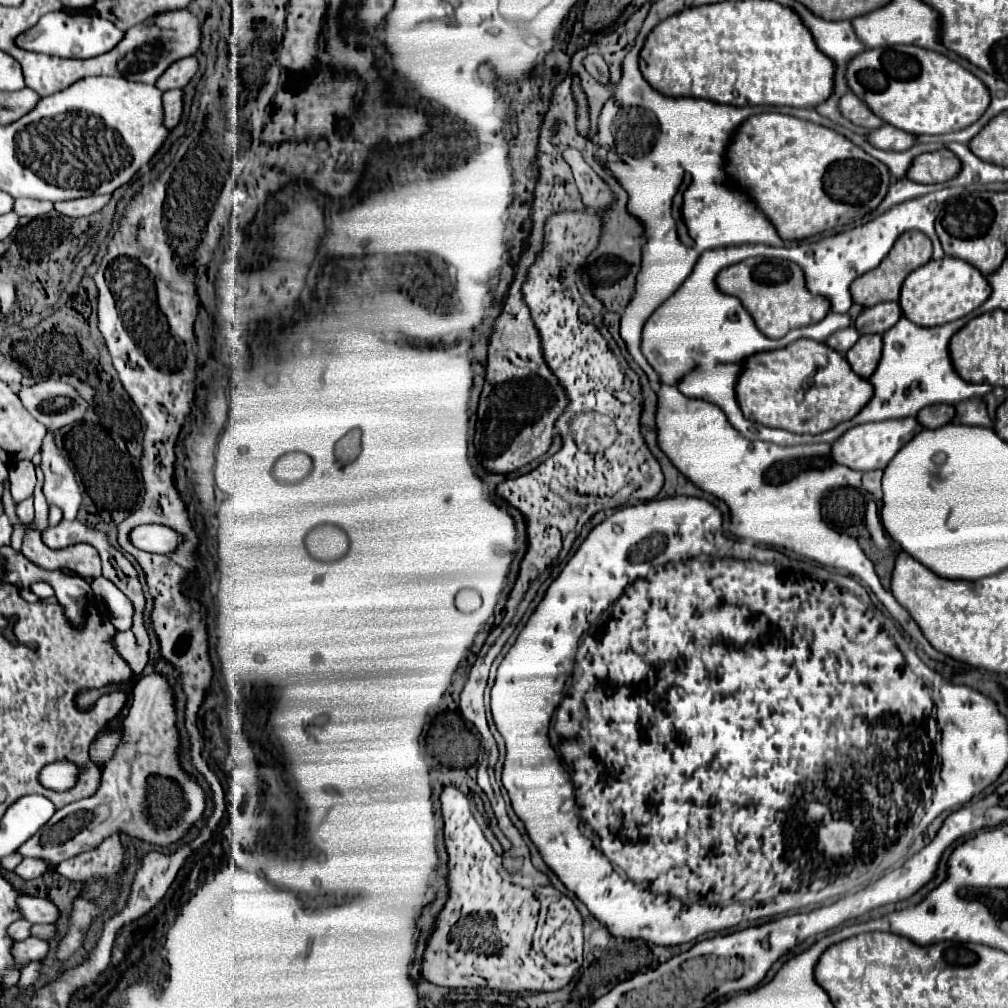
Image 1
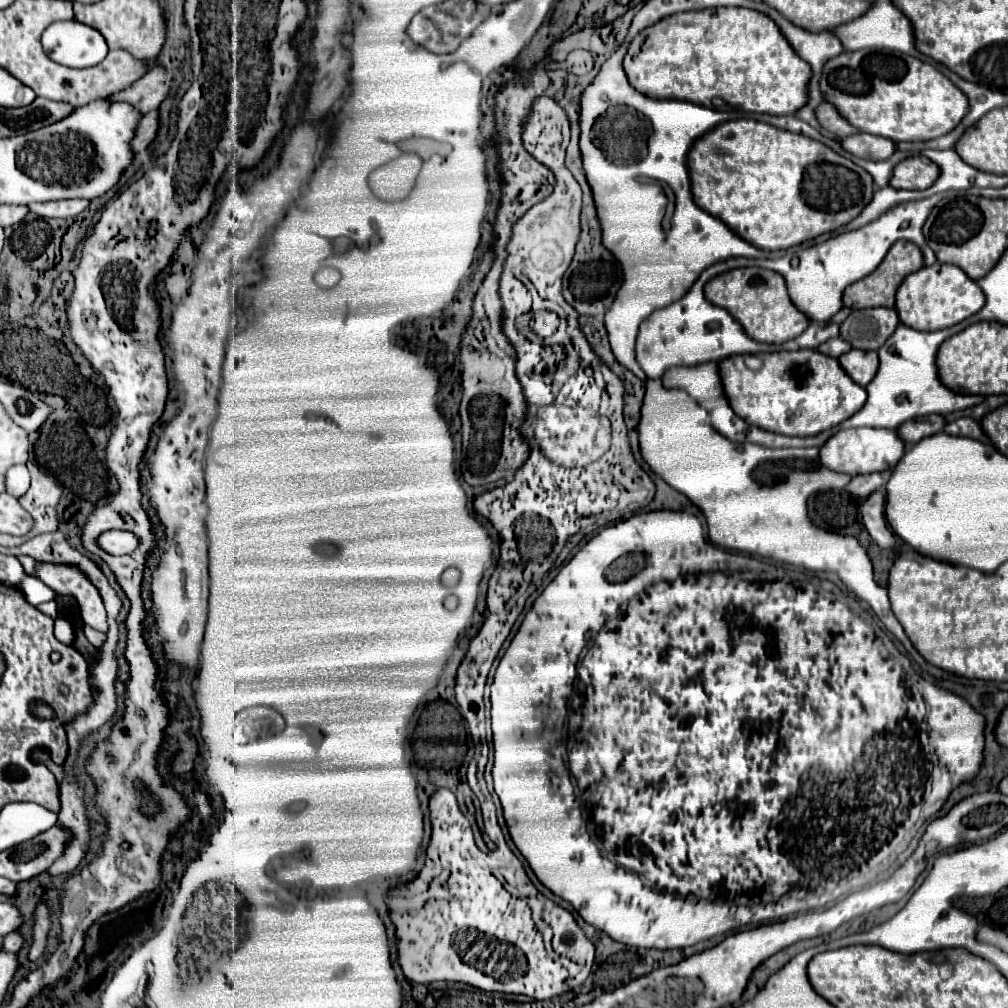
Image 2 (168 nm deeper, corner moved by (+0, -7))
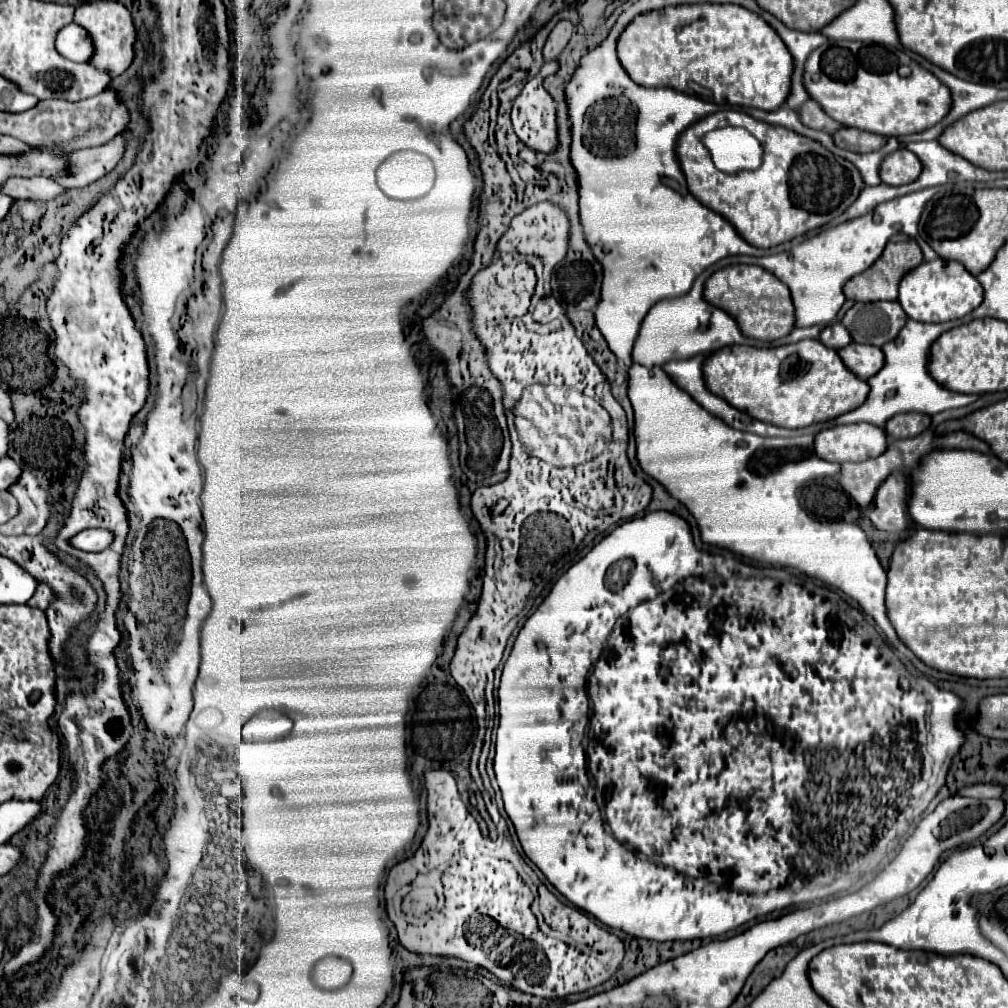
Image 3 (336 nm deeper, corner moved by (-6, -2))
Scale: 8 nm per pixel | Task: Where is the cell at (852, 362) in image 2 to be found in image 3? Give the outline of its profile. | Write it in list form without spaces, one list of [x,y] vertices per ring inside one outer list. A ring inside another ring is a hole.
[[[850,343],[844,349],[838,351],[844,365],[856,373],[856,377],[868,381],[872,375],[876,375],[882,365],[884,365],[884,353],[878,347],[870,347],[870,345],[858,345],[858,343]]]

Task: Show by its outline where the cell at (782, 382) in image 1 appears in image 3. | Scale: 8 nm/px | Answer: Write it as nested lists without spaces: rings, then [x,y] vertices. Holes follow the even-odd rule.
[[[818,339],[770,349],[750,345],[724,347],[704,361],[704,379],[712,393],[736,409],[758,421],[788,429],[836,419],[860,407],[870,393],[870,385],[850,373],[840,355]]]

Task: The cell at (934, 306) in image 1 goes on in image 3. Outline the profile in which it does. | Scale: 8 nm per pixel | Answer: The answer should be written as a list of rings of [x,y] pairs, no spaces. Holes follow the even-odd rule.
[[[936,259],[924,261],[904,275],[904,279],[900,281],[898,303],[902,305],[906,315],[914,321],[942,323],[972,313],[972,309],[976,309],[982,303],[982,297],[984,297],[982,285],[958,261]]]

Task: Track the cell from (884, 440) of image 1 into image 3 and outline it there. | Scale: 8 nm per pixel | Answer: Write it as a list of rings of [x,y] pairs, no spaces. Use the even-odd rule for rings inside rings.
[[[870,423],[836,425],[816,435],[814,453],[832,463],[858,463],[880,457],[888,449],[886,431]]]

